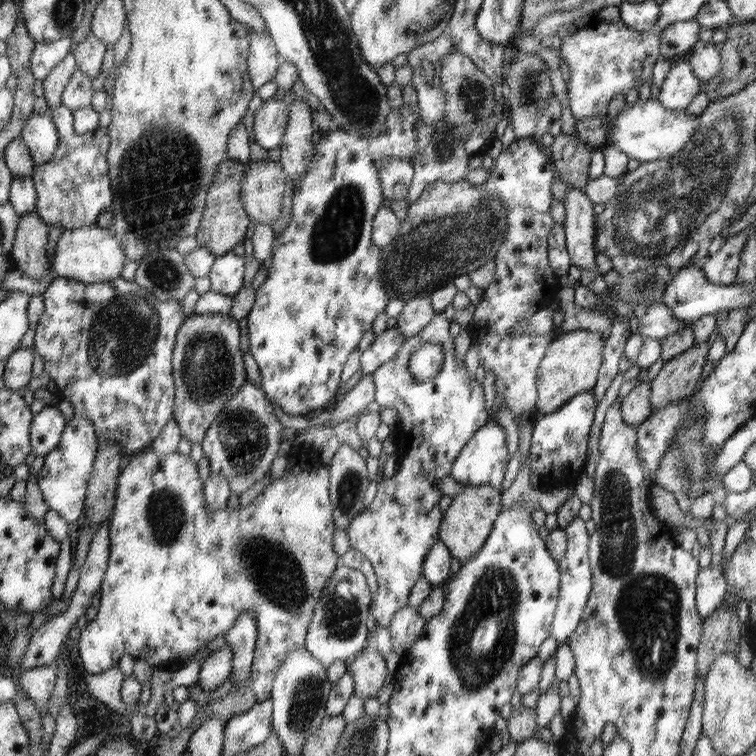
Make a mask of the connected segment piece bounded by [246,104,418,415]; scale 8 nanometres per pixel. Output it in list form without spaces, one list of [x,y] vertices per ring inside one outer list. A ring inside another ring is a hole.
[[[402,105],[403,113],[394,113],[387,116],[383,128],[377,132],[374,136],[354,135],[346,131],[340,130],[337,125],[330,127],[328,132],[323,133],[320,141],[315,145],[315,156],[313,156],[313,162],[311,166],[307,168],[299,188],[294,188],[292,198],[292,217],[290,218],[290,224],[281,233],[280,237],[274,238],[272,244],[272,265],[266,269],[266,278],[264,283],[256,291],[254,296],[254,304],[252,310],[247,314],[247,332],[248,332],[248,350],[252,354],[259,367],[260,374],[262,375],[262,386],[265,394],[270,400],[278,404],[278,406],[288,414],[309,414],[310,410],[316,410],[316,408],[322,408],[326,406],[332,398],[336,398],[336,392],[338,392],[338,380],[340,380],[340,374],[342,374],[342,368],[344,368],[344,362],[348,360],[348,356],[352,352],[358,349],[358,342],[362,340],[364,333],[372,328],[372,322],[378,318],[380,312],[386,310],[388,306],[388,300],[390,300],[389,293],[386,292],[384,285],[381,283],[381,264],[383,259],[381,257],[382,249],[373,244],[373,222],[377,217],[378,212],[381,210],[382,200],[385,197],[382,194],[381,180],[377,175],[377,168],[382,159],[392,157],[399,159],[415,158],[418,147],[416,146],[416,117],[412,114],[412,109],[409,109],[407,105]]]

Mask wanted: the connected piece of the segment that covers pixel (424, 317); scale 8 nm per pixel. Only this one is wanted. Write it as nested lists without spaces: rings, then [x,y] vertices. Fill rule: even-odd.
[[[430,297],[414,298],[406,301],[402,312],[397,316],[396,327],[408,338],[420,334],[437,315]]]

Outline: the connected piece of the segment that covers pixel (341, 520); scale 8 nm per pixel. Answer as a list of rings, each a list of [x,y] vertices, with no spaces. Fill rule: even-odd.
[[[341,443],[330,464],[330,499],[334,524],[346,531],[352,518],[366,509],[364,493],[370,479],[358,449]]]

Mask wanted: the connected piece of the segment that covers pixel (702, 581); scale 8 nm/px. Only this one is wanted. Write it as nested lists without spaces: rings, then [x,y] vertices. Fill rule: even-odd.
[[[720,566],[700,569],[696,577],[695,601],[698,614],[704,619],[727,600],[727,580]]]

